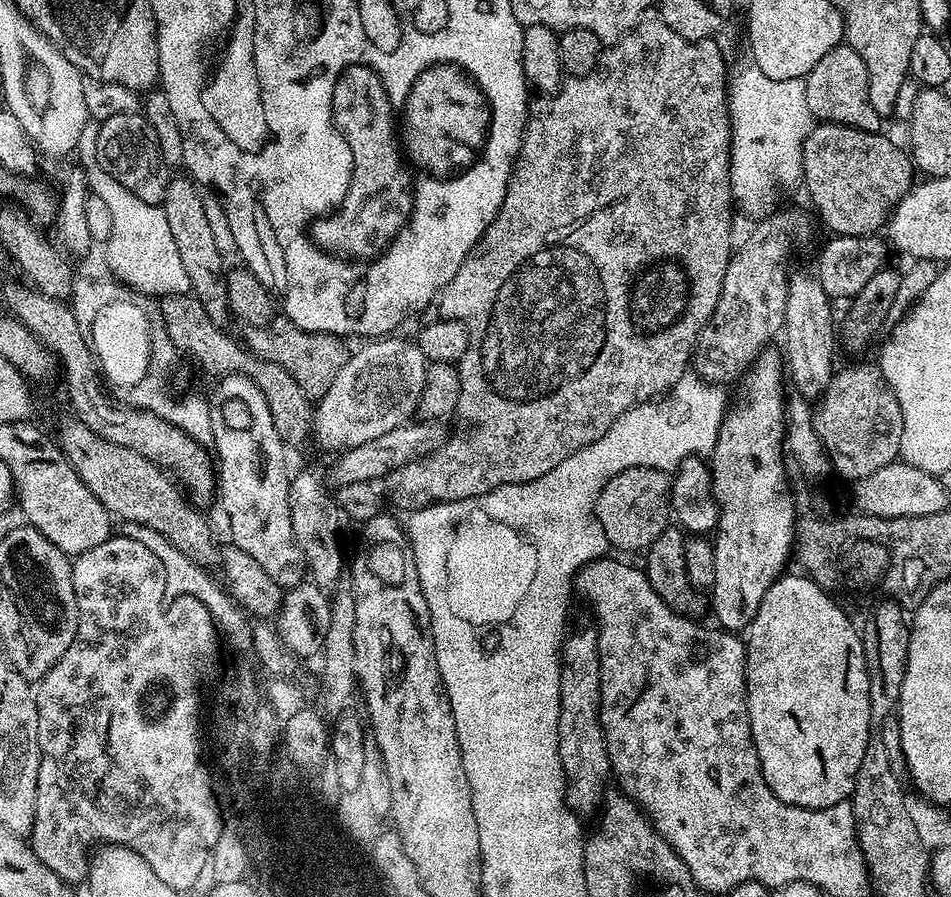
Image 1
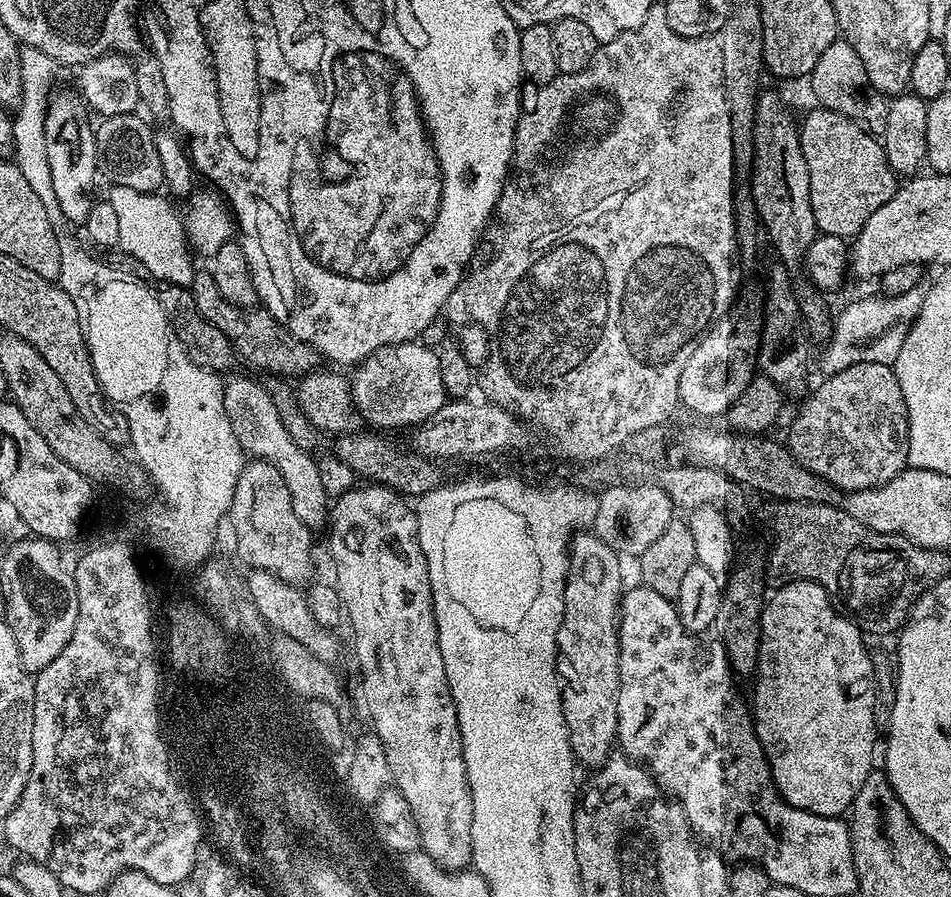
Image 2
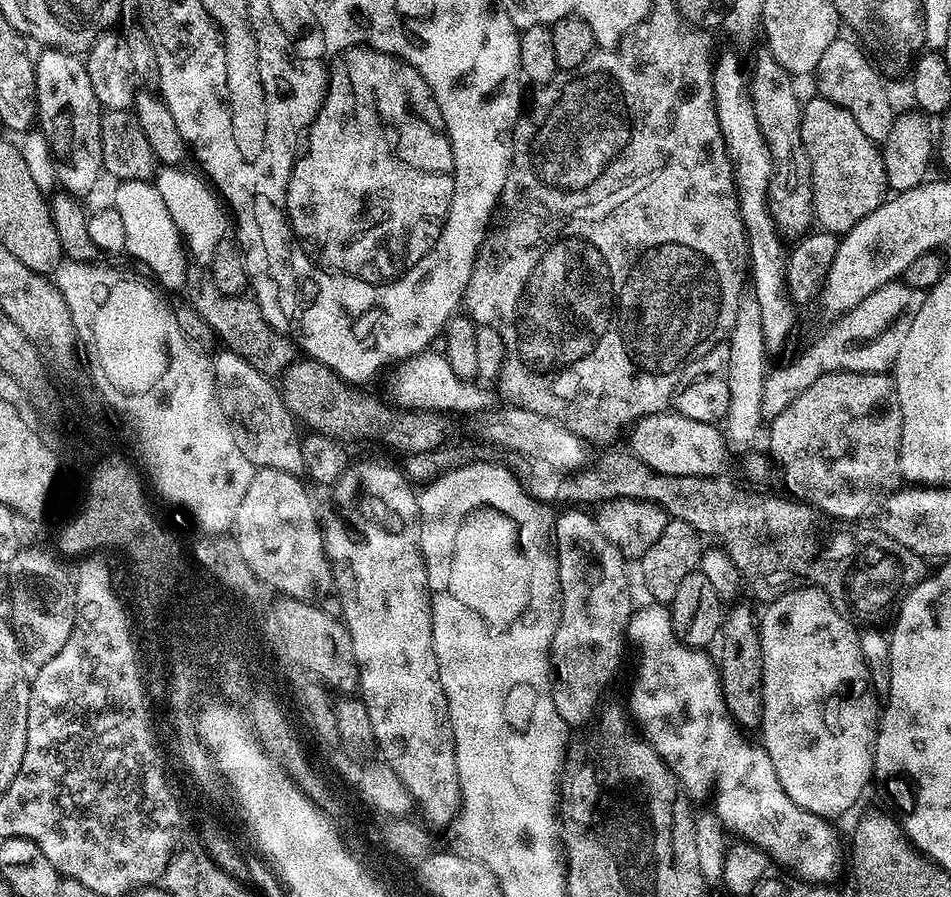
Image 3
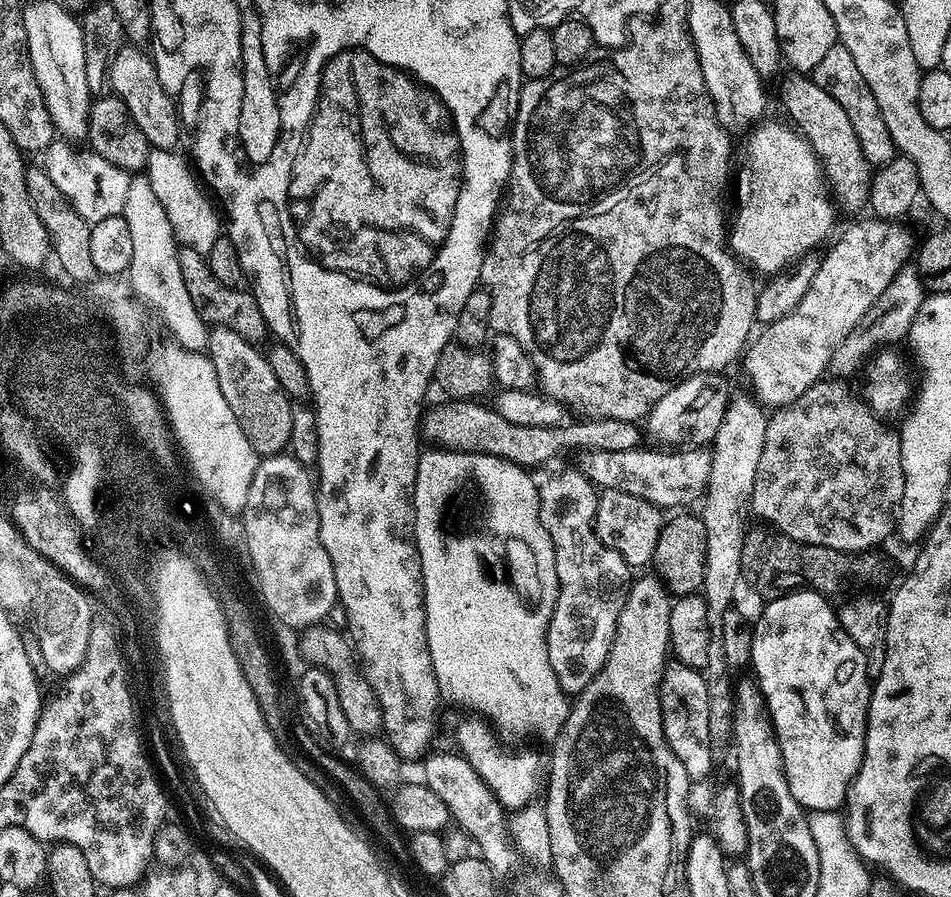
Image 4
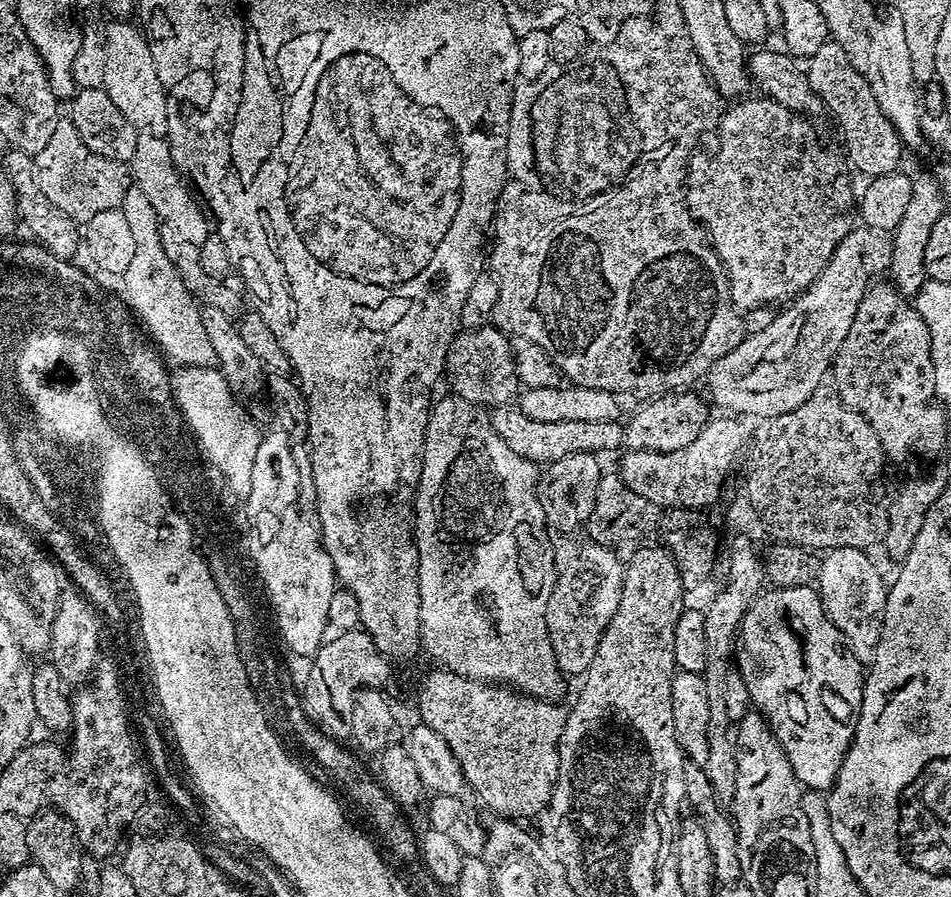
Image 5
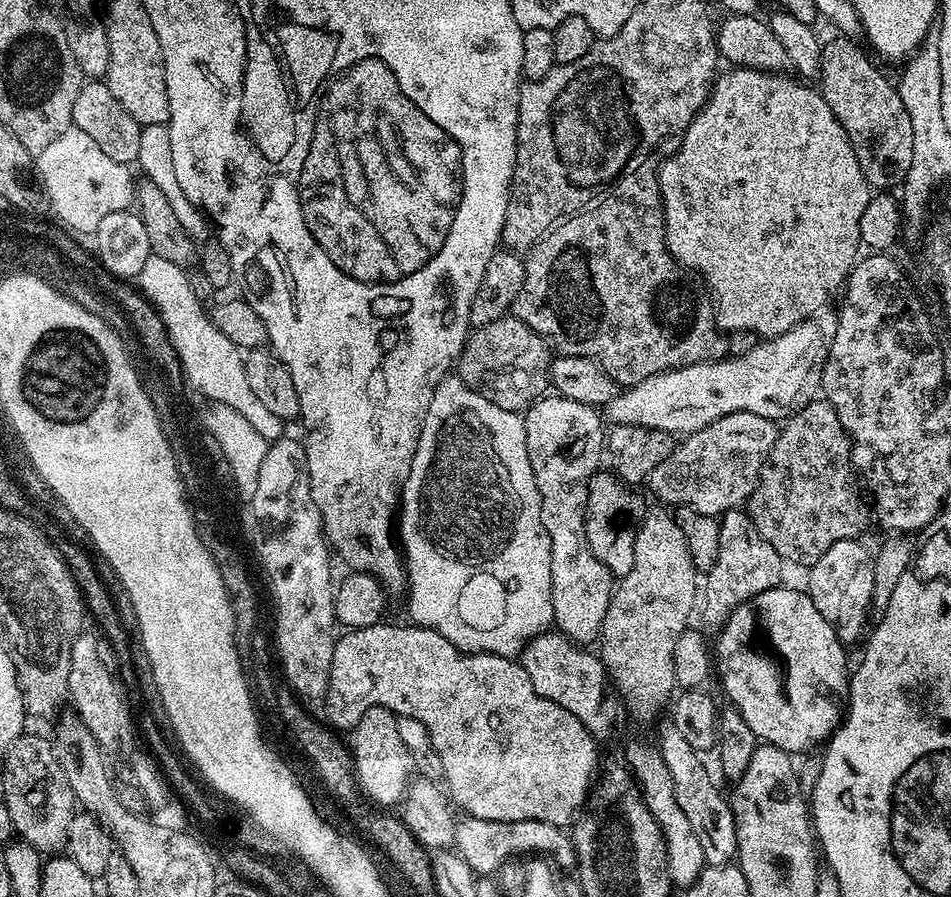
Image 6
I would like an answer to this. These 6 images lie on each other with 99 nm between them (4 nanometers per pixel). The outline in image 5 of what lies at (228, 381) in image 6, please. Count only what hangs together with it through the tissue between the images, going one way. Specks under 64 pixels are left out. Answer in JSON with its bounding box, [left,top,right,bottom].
[122,186,217,368]

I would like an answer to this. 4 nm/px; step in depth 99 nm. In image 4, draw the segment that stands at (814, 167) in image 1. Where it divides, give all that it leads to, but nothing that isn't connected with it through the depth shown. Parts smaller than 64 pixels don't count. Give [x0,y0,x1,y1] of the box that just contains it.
[780,74,874,212]

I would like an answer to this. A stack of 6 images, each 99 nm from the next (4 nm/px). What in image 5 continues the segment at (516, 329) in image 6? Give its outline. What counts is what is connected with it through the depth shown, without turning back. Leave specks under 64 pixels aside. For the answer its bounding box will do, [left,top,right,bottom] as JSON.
[443,326,521,410]

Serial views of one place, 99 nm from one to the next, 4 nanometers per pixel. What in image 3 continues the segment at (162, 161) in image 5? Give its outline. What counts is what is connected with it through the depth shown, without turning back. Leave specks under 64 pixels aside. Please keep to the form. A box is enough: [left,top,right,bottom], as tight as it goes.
[154,166,230,266]

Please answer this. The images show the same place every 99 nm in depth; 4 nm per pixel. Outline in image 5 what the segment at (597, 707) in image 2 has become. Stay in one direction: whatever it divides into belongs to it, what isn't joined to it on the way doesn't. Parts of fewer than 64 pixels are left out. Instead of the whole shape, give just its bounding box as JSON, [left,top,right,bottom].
[538,452,625,678]

